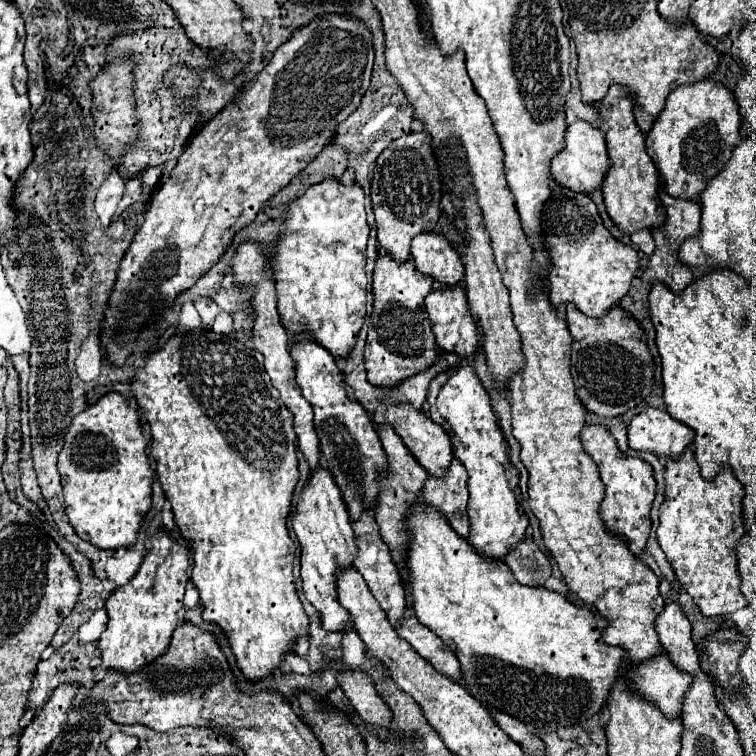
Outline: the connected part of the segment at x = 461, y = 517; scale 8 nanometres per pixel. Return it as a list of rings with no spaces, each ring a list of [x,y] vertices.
[[[453,460],[445,478],[429,476],[421,492],[421,500],[433,506],[461,538],[469,536],[467,498],[467,470],[459,460]]]

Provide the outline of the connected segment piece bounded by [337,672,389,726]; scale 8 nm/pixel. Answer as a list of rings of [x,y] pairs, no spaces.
[[[341,672],[337,676],[343,692],[355,712],[369,724],[389,724],[389,706],[377,696],[373,682],[365,672]]]

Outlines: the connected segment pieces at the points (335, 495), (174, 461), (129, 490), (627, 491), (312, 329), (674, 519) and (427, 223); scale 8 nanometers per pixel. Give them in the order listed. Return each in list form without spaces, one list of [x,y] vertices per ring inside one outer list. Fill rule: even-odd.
[[[317,468],[307,480],[301,502],[297,506],[297,516],[293,518],[293,530],[301,542],[301,578],[303,578],[303,594],[315,606],[321,616],[321,626],[327,632],[345,632],[353,628],[351,614],[339,604],[337,598],[337,570],[353,566],[357,544],[351,528],[349,514],[345,512],[345,504],[341,500],[341,492],[337,484],[333,484],[333,476],[327,470]]]
[[[213,332],[173,336],[171,340],[167,340],[167,344],[161,350],[147,356],[147,366],[137,372],[131,386],[135,390],[135,398],[143,412],[143,418],[147,420],[147,424],[151,428],[151,436],[153,436],[151,456],[157,462],[159,484],[163,488],[165,498],[171,502],[173,516],[181,530],[181,536],[189,542],[189,546],[193,550],[191,580],[193,580],[195,588],[199,590],[199,600],[203,606],[203,620],[217,624],[225,632],[229,646],[235,654],[237,666],[243,672],[243,676],[249,682],[259,682],[259,680],[271,676],[273,672],[277,672],[283,662],[283,656],[293,652],[293,646],[301,636],[309,634],[309,618],[307,618],[307,614],[301,606],[301,600],[297,596],[297,590],[295,590],[295,576],[293,576],[295,544],[287,532],[287,516],[291,512],[291,498],[293,498],[293,490],[299,482],[297,454],[295,454],[297,436],[293,430],[293,416],[281,402],[279,392],[273,388],[267,372],[263,370],[263,356],[253,348],[247,348],[237,338],[229,338],[229,336],[213,334]]]
[[[117,392],[105,394],[97,400],[97,404],[89,406],[85,412],[73,418],[73,424],[65,436],[65,446],[59,454],[59,472],[63,480],[65,512],[79,538],[85,540],[87,534],[89,542],[103,550],[117,550],[119,546],[127,548],[137,542],[143,516],[151,508],[153,470],[145,452],[147,444],[149,442],[143,436],[139,410],[131,408],[129,402]]]
[[[585,426],[581,432],[583,448],[585,452],[593,458],[593,462],[599,468],[599,476],[605,484],[605,498],[601,502],[601,518],[605,522],[605,528],[609,534],[619,536],[627,540],[625,544],[629,550],[639,556],[641,550],[647,544],[649,532],[651,532],[651,504],[655,500],[655,478],[653,478],[653,468],[641,460],[641,458],[629,458],[619,450],[617,456],[617,442],[611,436],[609,430],[603,426]]]
[[[335,178],[311,186],[301,198],[297,198],[289,206],[285,232],[281,234],[277,242],[277,252],[273,256],[277,308],[283,328],[289,332],[291,338],[309,332],[311,338],[335,358],[349,356],[367,314],[365,312],[365,288],[367,288],[365,246],[369,236],[369,224],[365,220],[363,198],[365,198],[363,190],[357,184],[343,186]]]
[[[687,448],[679,460],[667,460],[665,470],[665,502],[661,504],[661,524],[657,528],[657,542],[665,552],[681,588],[693,598],[703,616],[725,616],[747,606],[747,598],[741,592],[741,576],[735,546],[745,534],[743,514],[743,488],[729,468],[723,468],[715,480],[707,482],[699,474],[699,466],[691,464],[691,450]]]
[[[409,132],[395,140],[381,156],[373,170],[371,202],[377,222],[377,240],[391,254],[393,260],[405,262],[411,256],[411,240],[417,234],[433,232],[441,216],[441,176],[431,150],[431,136],[423,132]]]

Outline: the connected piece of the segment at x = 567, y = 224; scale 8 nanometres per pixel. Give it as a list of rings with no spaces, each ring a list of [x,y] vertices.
[[[551,182],[551,186],[553,196],[543,212],[545,242],[553,264],[547,280],[549,300],[553,306],[575,304],[583,314],[601,318],[629,292],[631,280],[639,268],[637,250],[627,248],[609,234],[589,196],[569,192],[555,182]]]

